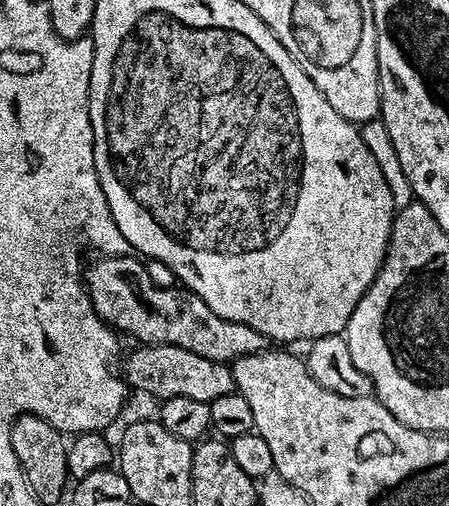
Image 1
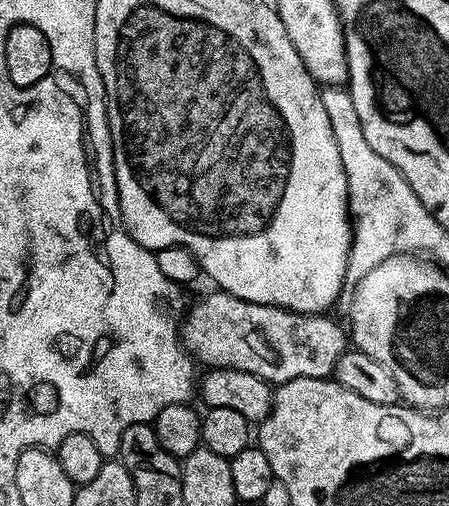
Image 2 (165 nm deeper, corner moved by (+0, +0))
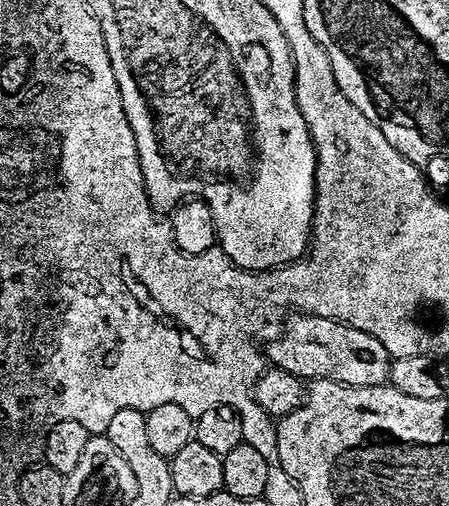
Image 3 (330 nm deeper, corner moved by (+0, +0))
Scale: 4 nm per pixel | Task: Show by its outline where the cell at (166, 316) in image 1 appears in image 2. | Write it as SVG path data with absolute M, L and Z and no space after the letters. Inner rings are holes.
M212 290L209 296L204 296L192 309L187 309L188 317L183 317L178 328L178 335L189 356L199 362L205 369L225 368L226 370L246 370L246 374L254 374L268 381L273 386L285 384L287 380L309 376L328 378L335 373L344 352L349 347L350 340L344 332L331 320L331 315L315 312L292 312L288 308L246 302L234 294L223 290Z

